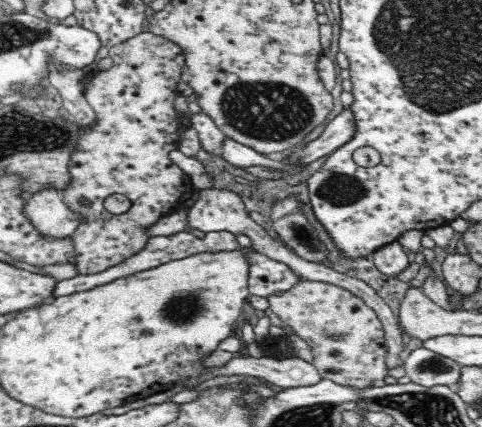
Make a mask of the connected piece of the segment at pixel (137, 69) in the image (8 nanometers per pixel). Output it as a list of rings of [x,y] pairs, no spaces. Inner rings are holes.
[[[143,31],[141,34],[137,34],[125,42],[121,42],[118,46],[109,48],[109,57],[113,60],[113,66],[108,70],[95,71],[87,74],[83,80],[82,85],[84,86],[84,95],[87,99],[87,102],[93,107],[95,111],[96,118],[95,122],[89,127],[84,128],[84,131],[79,137],[78,143],[76,144],[76,149],[72,152],[71,158],[68,160],[68,171],[70,174],[70,181],[66,186],[66,189],[63,189],[61,192],[61,197],[64,200],[64,203],[77,214],[80,215],[80,223],[77,225],[77,228],[74,230],[74,233],[70,236],[73,246],[75,248],[75,269],[79,275],[85,274],[99,274],[101,272],[105,273],[109,268],[118,266],[121,262],[127,260],[127,258],[132,258],[135,254],[138,254],[141,250],[145,249],[147,246],[147,240],[151,238],[151,235],[147,235],[147,228],[157,224],[161,218],[164,216],[169,216],[171,213],[174,213],[182,206],[181,198],[185,194],[191,194],[195,187],[191,185],[191,181],[188,179],[188,176],[169,158],[169,152],[171,150],[177,150],[179,146],[179,140],[183,136],[184,125],[181,122],[182,116],[175,109],[173,103],[175,98],[179,95],[177,90],[177,84],[181,81],[181,68],[185,66],[185,57],[184,52],[182,52],[181,46],[178,46],[175,42],[153,34],[149,31]],[[111,194],[124,194],[131,201],[131,207],[129,210],[122,214],[112,214],[109,213],[105,207],[103,207],[103,202],[107,196]],[[81,198],[85,198],[91,202],[89,206],[83,205],[80,202]]]

